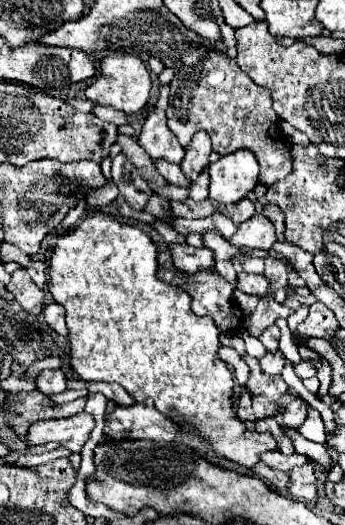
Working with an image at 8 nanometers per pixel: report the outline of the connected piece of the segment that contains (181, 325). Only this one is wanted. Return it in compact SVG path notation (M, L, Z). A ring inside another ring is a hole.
M91 211L73 231L59 235L57 245L53 247L53 253L51 253L47 289L51 291L53 299L67 309L67 329L69 329L69 341L71 341L71 367L83 381L115 381L115 383L119 383L129 395L135 397L135 401L145 401L147 397L151 397L155 401L155 407L163 415L167 415L169 419L181 417L187 423L191 423L199 431L199 435L207 437L217 455L223 455L223 457L239 463L239 465L243 465L243 467L253 467L259 461L261 453L277 450L277 442L270 433L247 431L247 427L231 411L231 387L235 385L235 381L233 381L233 373L229 371L229 367L217 357L219 329L215 327L215 321L211 321L207 317L199 317L191 311L191 297L183 287L173 285L173 283L163 283L157 277L157 271L159 271L157 255L159 255L157 245L153 243L153 239L145 231L141 231L139 227L127 225L127 223L117 223L117 219L113 215L103 213L103 211Z

